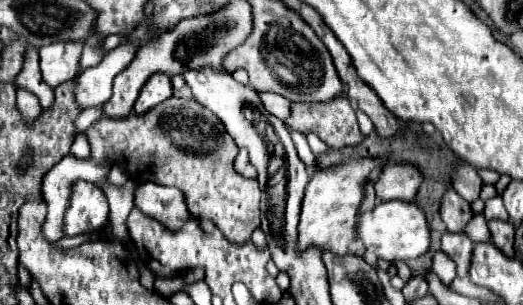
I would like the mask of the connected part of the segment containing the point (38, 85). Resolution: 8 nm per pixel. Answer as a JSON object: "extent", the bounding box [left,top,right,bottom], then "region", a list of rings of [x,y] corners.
{"extent":[18,47,54,111],"region":[[[30,47],[30,55],[26,55],[26,67],[22,69],[22,75],[18,75],[18,87],[24,87],[28,91],[32,91],[38,99],[40,99],[40,107],[42,111],[52,107],[54,101],[54,91],[52,87],[48,87],[40,75],[40,67],[38,67],[38,51]]]}

